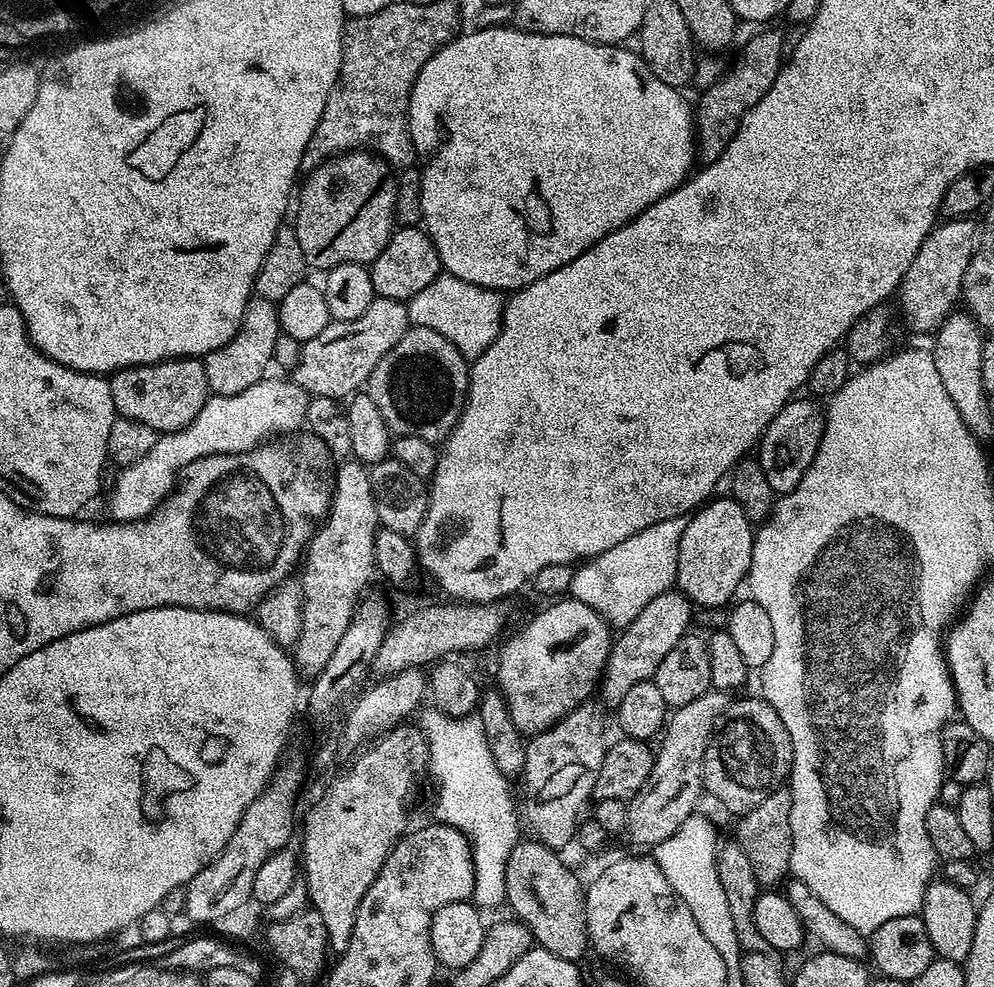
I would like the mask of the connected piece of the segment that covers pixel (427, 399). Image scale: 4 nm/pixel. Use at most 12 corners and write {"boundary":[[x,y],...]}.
{"boundary":[[415,326],[366,394],[389,433],[443,442],[464,413],[469,361]]}

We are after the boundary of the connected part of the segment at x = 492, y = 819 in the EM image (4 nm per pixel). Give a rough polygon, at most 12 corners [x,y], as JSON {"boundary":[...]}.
{"boundary":[[419,709],[435,819],[471,847],[476,907],[507,894],[518,804],[479,715]]}

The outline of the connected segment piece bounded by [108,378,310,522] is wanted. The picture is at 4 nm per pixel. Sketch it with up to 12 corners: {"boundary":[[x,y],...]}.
{"boundary":[[288,378],[209,395],[119,473],[109,517],[151,516],[178,474],[207,456],[251,452],[305,423]]}

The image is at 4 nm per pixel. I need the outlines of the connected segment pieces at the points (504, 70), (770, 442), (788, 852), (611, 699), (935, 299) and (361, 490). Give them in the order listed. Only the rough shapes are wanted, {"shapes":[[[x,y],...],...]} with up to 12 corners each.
{"shapes":[[[511,26],[422,66],[443,271],[511,294],[680,187],[694,108]],[[812,398],[789,400],[758,459],[778,494],[793,492],[824,437]],[[791,791],[735,821],[734,839],[768,890],[792,867]],[[658,594],[615,637],[598,696],[615,706],[689,631],[694,605]],[[972,218],[937,223],[898,289],[910,331],[957,307],[978,243]],[[369,469],[334,472],[299,577],[296,671],[334,655],[376,566]]]}

